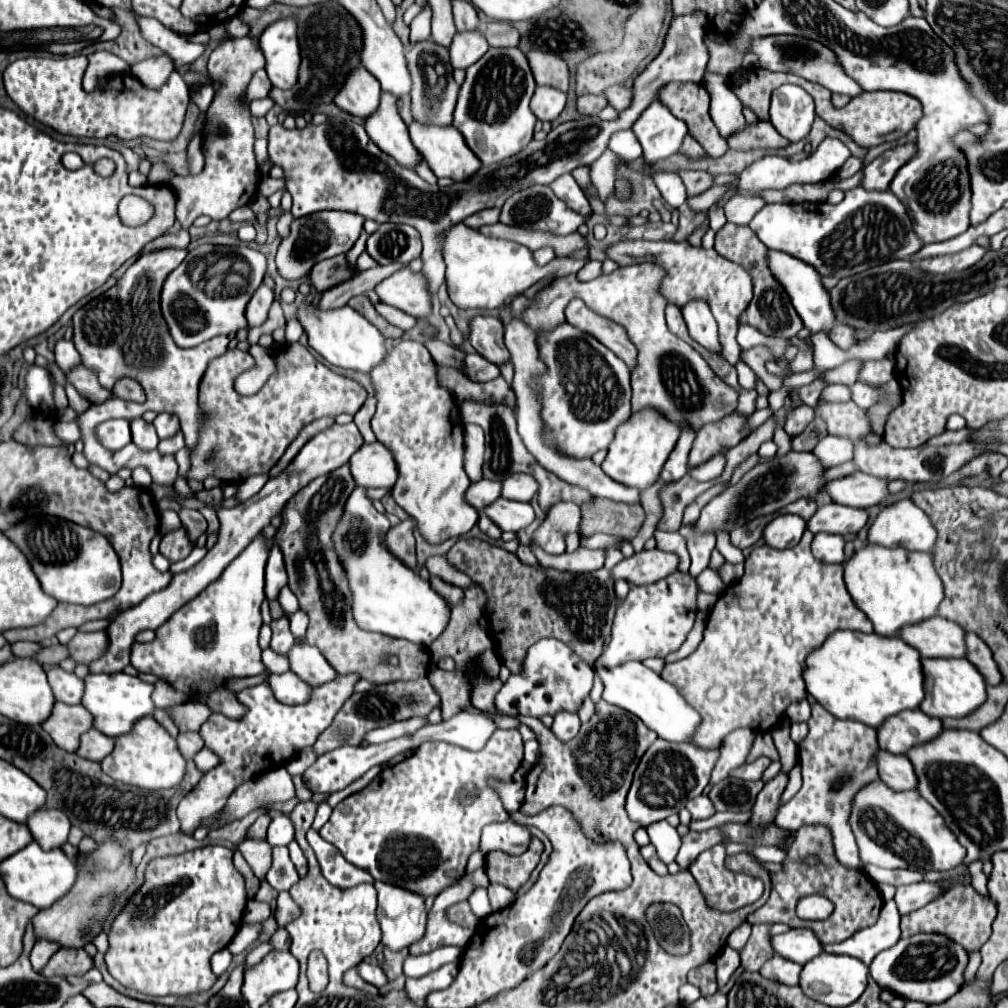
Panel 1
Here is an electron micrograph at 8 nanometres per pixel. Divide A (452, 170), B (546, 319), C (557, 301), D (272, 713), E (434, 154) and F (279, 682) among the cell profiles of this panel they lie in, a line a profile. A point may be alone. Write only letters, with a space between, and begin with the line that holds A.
A E
B C
D
F

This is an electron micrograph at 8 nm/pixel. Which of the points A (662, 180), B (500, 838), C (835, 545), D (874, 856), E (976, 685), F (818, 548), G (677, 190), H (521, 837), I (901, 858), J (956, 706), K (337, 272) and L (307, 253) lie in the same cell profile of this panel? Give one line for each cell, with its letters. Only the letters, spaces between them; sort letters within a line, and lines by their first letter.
A G
B H
C F
D I
E J
K
L

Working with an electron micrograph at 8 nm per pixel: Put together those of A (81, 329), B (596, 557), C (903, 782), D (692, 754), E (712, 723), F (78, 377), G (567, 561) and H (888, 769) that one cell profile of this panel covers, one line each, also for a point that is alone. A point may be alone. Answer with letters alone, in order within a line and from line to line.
A
B G
C H
D
E
F

